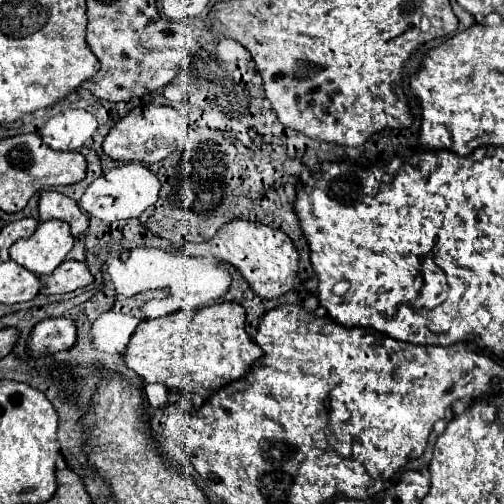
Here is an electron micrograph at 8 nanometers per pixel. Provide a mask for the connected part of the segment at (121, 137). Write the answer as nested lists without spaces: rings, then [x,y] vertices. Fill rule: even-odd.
[[[149,104],[145,108],[131,110],[109,130],[109,134],[103,140],[103,152],[111,160],[123,160],[123,162],[137,160],[143,164],[155,164],[167,158],[173,150],[177,150],[179,144],[185,140],[185,136],[187,136],[185,116],[181,116],[175,108]]]

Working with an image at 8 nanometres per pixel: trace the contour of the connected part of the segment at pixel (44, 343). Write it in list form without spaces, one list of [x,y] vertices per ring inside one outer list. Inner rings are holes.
[[[47,318],[39,322],[27,340],[27,354],[43,356],[55,354],[59,350],[67,350],[73,346],[77,336],[75,324],[67,318]]]

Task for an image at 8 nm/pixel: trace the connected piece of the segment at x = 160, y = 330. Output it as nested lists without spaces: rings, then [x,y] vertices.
[[[221,302],[197,310],[177,310],[157,320],[141,320],[127,344],[125,366],[139,374],[147,384],[159,382],[167,388],[181,388],[194,393],[197,390],[219,390],[227,382],[243,378],[261,354],[261,348],[245,332],[245,308],[237,302]]]

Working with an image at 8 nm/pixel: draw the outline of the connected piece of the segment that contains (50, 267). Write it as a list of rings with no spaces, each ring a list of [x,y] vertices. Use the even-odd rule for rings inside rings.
[[[47,220],[41,222],[33,236],[21,238],[9,250],[11,260],[31,270],[33,274],[51,274],[71,252],[73,236],[67,222]]]

